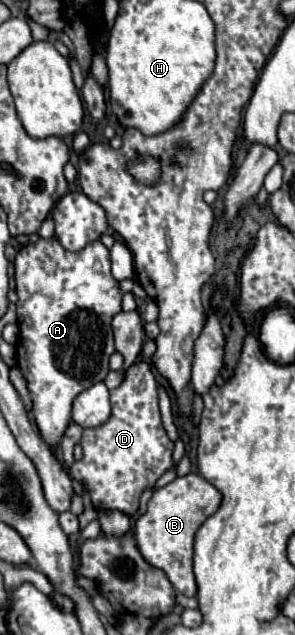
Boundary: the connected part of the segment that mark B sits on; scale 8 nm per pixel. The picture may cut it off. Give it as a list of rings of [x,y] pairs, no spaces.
[[[187,474],[175,478],[167,486],[153,492],[147,512],[141,514],[133,524],[133,536],[141,556],[155,568],[163,570],[173,588],[185,596],[195,596],[197,584],[191,570],[193,564],[193,538],[197,528],[213,514],[221,504],[221,492],[211,486],[199,474]]]

